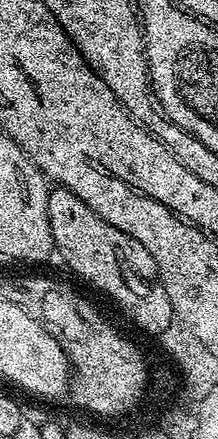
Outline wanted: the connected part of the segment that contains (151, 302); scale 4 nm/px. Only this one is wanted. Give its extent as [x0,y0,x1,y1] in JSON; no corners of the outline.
[48,186,174,338]

